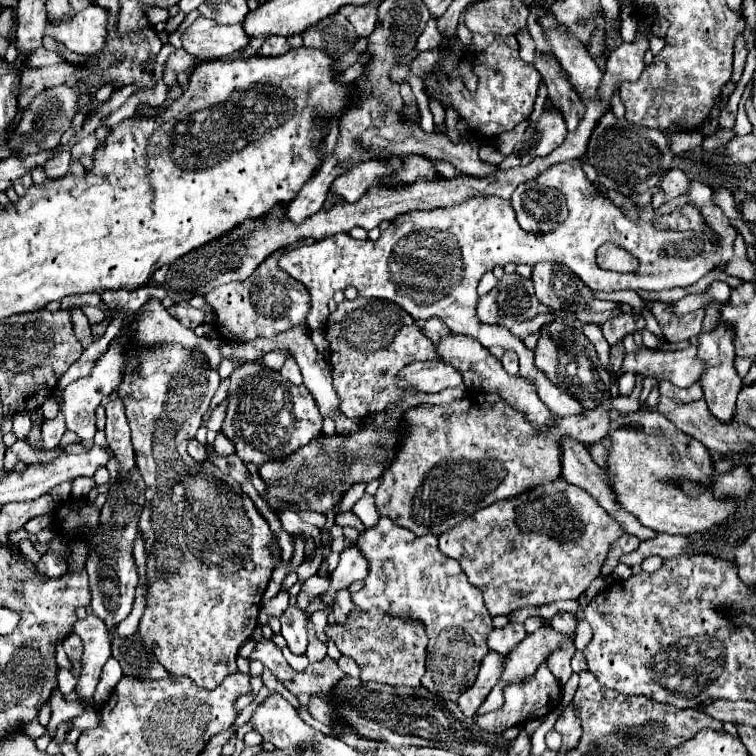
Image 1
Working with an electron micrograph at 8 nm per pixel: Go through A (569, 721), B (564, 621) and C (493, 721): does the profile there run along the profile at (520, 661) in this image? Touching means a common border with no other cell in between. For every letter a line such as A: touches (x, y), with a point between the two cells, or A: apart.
A: apart
B: touches (560, 632)
C: touches (526, 680)

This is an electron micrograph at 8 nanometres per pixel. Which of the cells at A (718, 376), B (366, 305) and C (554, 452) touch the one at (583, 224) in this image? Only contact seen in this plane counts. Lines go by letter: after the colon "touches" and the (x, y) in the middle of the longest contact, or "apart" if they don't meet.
A: apart
B: touches (391, 301)
C: touches (571, 414)

